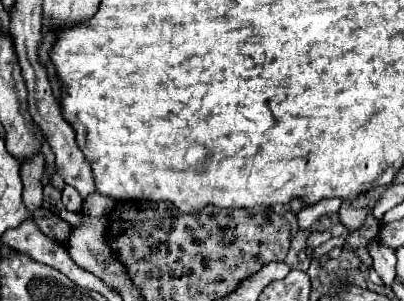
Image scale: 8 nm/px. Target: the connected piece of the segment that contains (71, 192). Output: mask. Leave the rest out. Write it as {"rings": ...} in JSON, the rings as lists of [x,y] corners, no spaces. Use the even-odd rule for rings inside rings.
{"rings":[[[65,185],[65,189],[63,189],[63,205],[65,205],[69,211],[81,213],[81,203],[83,203],[83,199],[79,197],[79,193],[77,193],[73,187]]]}

